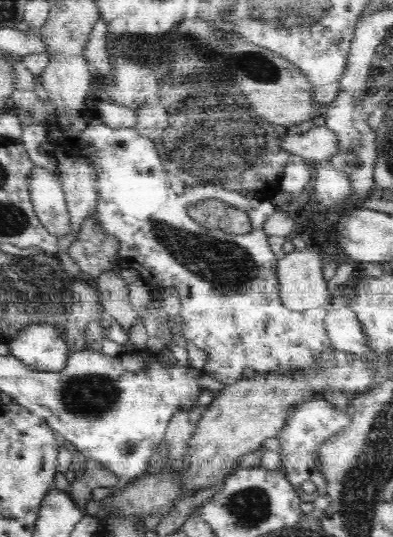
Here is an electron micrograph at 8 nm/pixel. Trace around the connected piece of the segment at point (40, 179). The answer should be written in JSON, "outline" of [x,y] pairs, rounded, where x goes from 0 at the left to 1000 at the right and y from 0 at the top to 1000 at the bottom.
{"outline":[[[92,309],[74,324],[74,359],[87,397],[135,439],[158,443],[181,432],[165,358],[142,320]]]}

